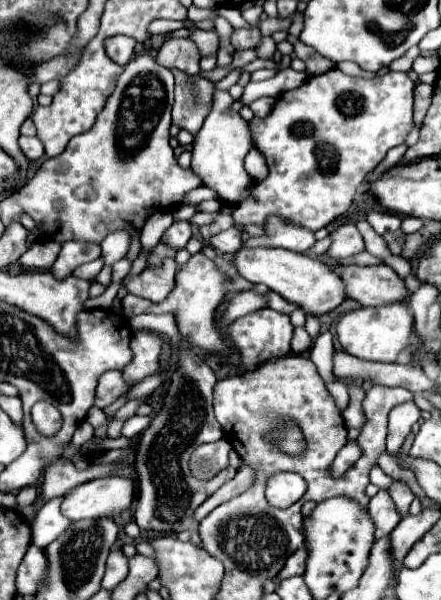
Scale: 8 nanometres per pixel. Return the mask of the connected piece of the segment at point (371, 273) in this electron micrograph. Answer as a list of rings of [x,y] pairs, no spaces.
[[[385,263],[359,267],[349,265],[341,273],[347,295],[363,307],[379,307],[391,303],[405,303],[409,289],[405,281]]]

